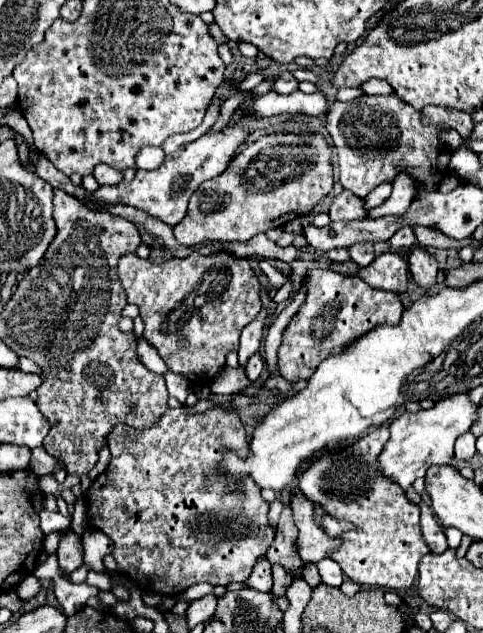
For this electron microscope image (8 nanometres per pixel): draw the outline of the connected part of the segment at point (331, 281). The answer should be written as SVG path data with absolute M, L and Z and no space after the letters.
M309 270L307 280L307 298L283 330L283 342L279 348L277 366L281 376L289 382L307 380L327 356L337 354L377 324L397 324L403 312L397 294L375 290L359 276L343 276L333 270Z

